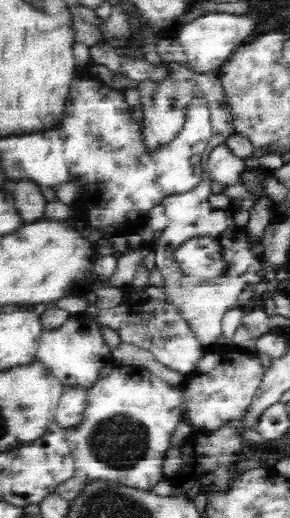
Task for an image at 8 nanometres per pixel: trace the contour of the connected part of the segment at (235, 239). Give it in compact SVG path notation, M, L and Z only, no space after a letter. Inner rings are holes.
M202 172L198 185L193 189L184 191L180 194L171 195L163 199L161 209L168 217L167 227L162 234L151 242L151 248L155 252L154 265L161 271L165 290L170 295L172 303L178 305L183 316L191 322L193 330L197 332L199 341L205 347L207 344L216 344L220 341L222 333L222 319L224 315L232 309L242 308L245 303L253 301L253 285L255 281L261 281L262 267L253 259L253 255L247 251L244 240L244 229L237 226L233 220L234 214L228 209L217 209L209 203L209 195L212 194L209 172ZM191 239L206 239L218 243L221 257L225 259L229 267L229 275L223 279L215 279L213 283L198 283L196 279L186 279L180 277L180 271L174 264L174 253L187 241Z

